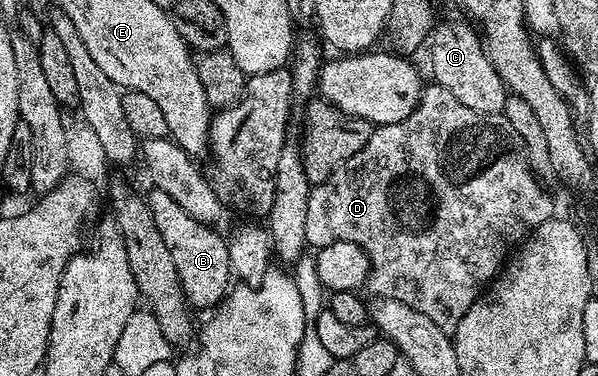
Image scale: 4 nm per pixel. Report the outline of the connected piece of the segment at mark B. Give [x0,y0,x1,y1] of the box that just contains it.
[148,190,232,309]

